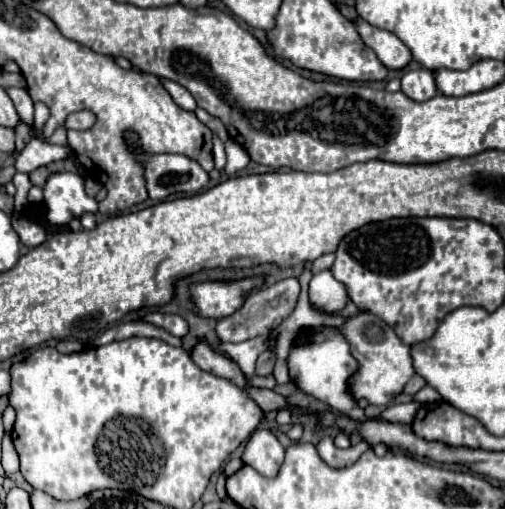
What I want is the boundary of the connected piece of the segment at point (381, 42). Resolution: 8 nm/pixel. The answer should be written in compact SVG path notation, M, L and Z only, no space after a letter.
M357 17L353 21L353 25L355 25L357 33L361 35L363 43L375 51L375 55L387 69L403 69L411 61L409 49L395 33L391 33L387 29L373 27L361 17Z

